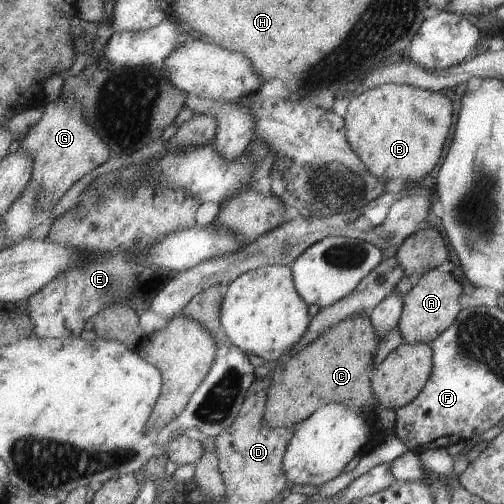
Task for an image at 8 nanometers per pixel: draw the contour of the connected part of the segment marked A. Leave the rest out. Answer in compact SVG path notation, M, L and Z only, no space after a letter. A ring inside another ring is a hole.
M433 269L427 271L418 283L404 296L404 309L400 320L400 331L407 343L433 344L440 334L455 324L462 307L460 298L463 294L463 284L455 280L451 272L443 273Z

